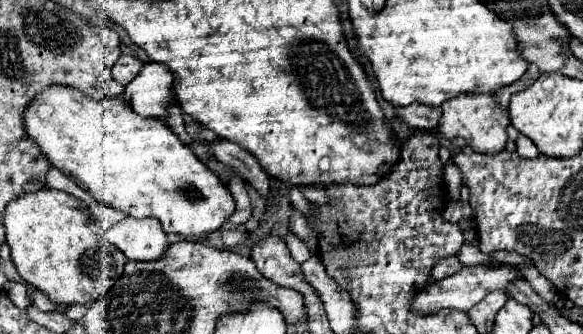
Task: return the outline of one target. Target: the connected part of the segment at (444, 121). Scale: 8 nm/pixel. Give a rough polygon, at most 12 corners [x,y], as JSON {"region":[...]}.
{"region":[[492,95],[442,105],[438,135],[478,153],[504,149],[508,113]]}

